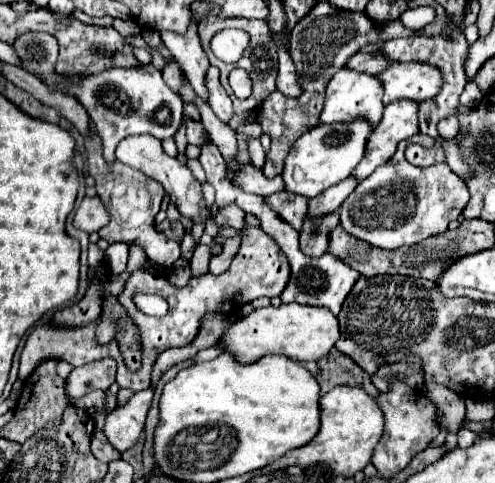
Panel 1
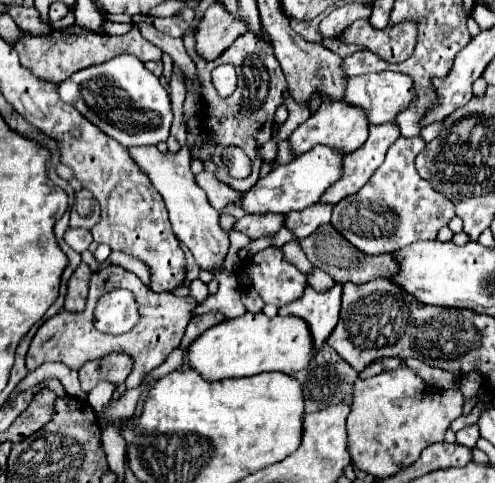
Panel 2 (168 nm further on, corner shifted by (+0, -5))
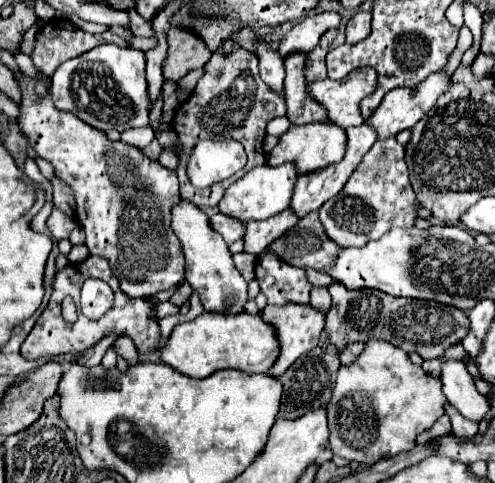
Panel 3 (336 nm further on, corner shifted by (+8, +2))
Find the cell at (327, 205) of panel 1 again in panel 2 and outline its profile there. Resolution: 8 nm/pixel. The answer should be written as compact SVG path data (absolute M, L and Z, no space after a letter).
M316 203L304 211L292 211L286 215L286 227L294 231L298 239L304 239L314 233L320 225L330 223L332 209L334 207L330 203Z

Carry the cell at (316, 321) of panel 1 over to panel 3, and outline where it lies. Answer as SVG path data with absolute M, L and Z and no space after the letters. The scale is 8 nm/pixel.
M204 312L192 322L182 322L174 326L168 342L160 348L160 360L176 372L206 378L216 370L236 368L248 374L270 370L272 362L278 358L278 340L272 326L268 326L260 316L216 316L216 312Z

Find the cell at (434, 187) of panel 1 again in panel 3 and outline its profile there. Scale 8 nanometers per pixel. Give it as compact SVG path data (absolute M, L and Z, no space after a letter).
M388 138L378 140L368 150L340 194L320 208L320 224L326 236L338 246L364 246L390 228L412 228L416 220L414 206L418 206L418 200L408 180L404 148L396 138Z

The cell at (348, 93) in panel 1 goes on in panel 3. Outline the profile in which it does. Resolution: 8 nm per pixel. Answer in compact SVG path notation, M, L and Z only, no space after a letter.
M306 124L306 126L290 126L290 130L280 136L278 146L268 154L268 166L280 166L286 162L292 162L296 166L298 176L326 168L334 162L340 162L344 158L346 148L346 132L342 128L336 128L336 124Z

